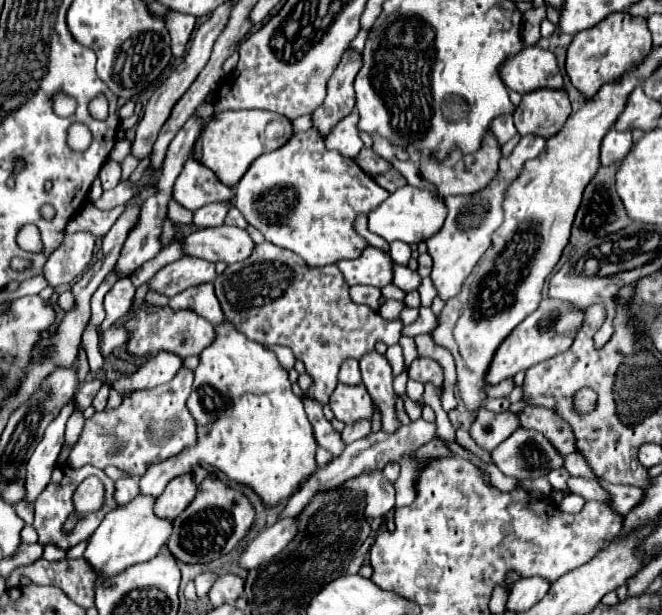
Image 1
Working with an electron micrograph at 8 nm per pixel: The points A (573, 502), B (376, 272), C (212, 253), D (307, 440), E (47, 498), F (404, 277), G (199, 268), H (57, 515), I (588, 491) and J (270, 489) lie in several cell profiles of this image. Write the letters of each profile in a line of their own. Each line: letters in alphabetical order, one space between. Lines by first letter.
A
B
C
D J
E H
F
G
I

